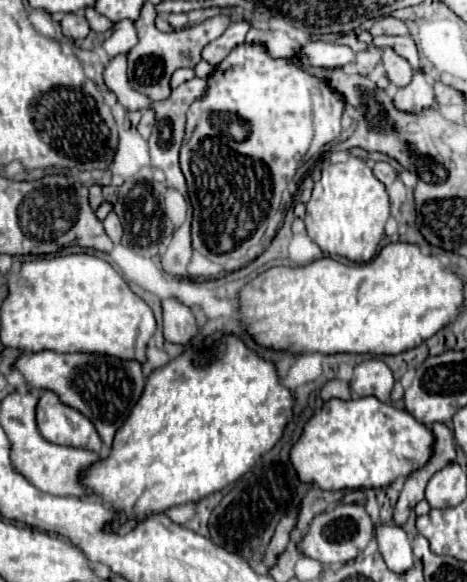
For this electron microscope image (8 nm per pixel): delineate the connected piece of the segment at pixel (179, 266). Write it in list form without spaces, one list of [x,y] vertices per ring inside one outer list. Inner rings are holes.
[[[189,219],[179,229],[188,229],[182,227],[190,227],[190,232],[186,230],[179,230],[174,232],[174,238],[168,246],[168,250],[162,256],[162,266],[168,274],[178,274],[178,276],[188,276],[188,262],[192,258],[192,234],[191,234],[191,220]],[[184,231],[184,232],[181,232]]]

